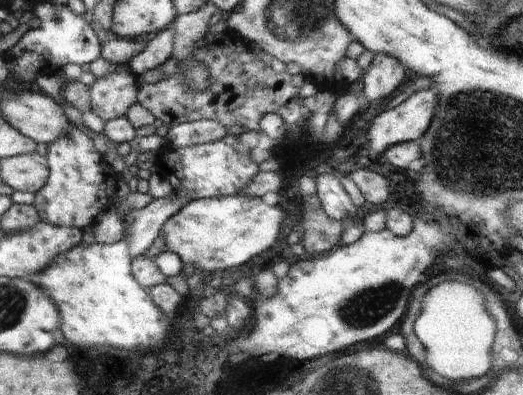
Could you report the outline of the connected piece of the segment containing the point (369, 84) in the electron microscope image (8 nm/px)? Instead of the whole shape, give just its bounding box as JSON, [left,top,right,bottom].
[363,53,405,102]

